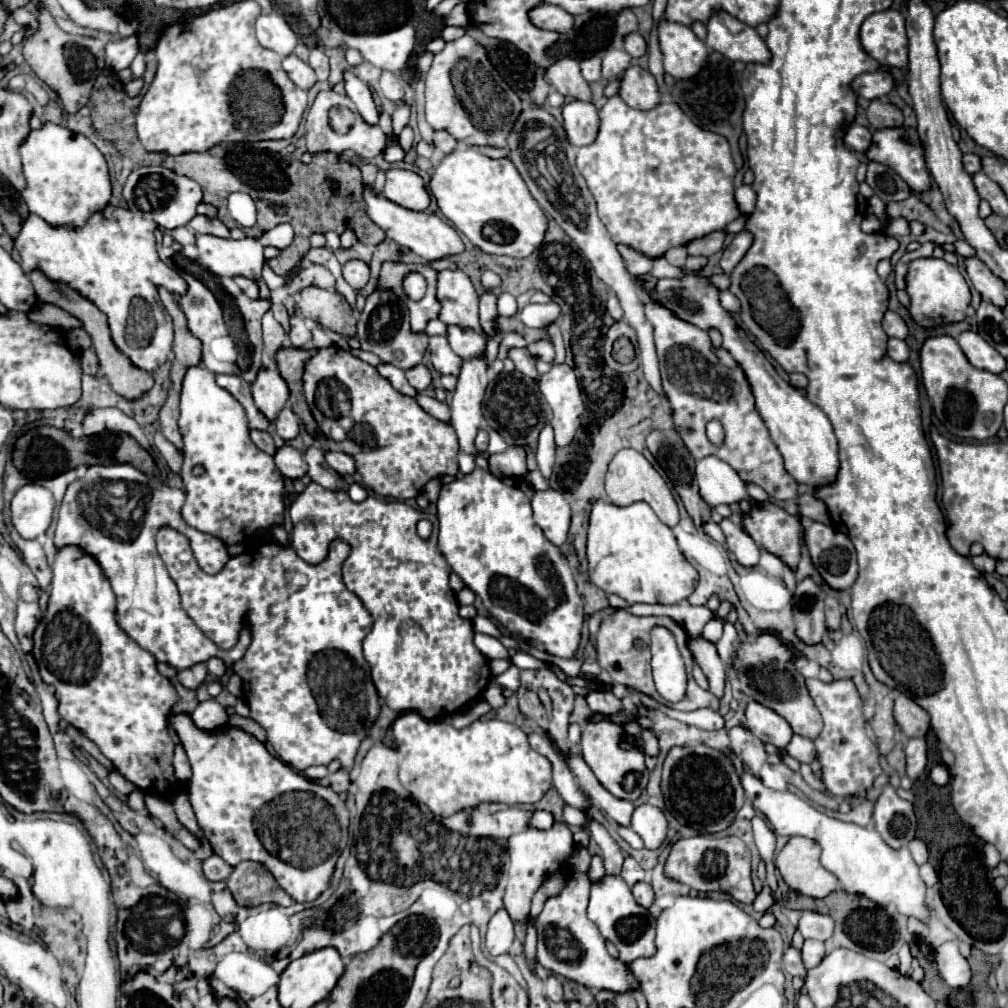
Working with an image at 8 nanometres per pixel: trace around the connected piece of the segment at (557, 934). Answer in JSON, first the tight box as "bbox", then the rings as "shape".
{"bbox":[534,873,638,993],"shape":[[[574,873],[568,885],[558,895],[546,899],[542,913],[534,921],[534,927],[538,931],[538,961],[552,973],[578,981],[592,991],[608,989],[614,993],[626,993],[638,989],[632,971],[620,959],[610,957],[600,931],[592,921],[588,921],[586,917],[588,893],[590,893],[588,873]]]}

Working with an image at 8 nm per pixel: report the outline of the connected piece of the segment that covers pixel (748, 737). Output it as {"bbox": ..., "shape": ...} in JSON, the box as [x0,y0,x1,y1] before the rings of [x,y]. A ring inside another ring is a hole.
{"bbox":[728,727,766,773],"shape":[[[732,727],[728,731],[728,737],[734,755],[738,755],[750,771],[758,773],[766,763],[766,751],[762,741],[758,737],[752,737],[752,733],[748,733],[748,729],[742,727]]]}

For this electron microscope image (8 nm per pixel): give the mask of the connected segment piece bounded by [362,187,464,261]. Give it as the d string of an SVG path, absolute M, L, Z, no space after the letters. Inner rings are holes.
M364 187L362 199L366 203L368 219L372 223L376 223L380 229L384 229L386 237L396 241L400 247L410 249L412 253L416 253L424 261L436 261L436 259L450 257L450 255L456 255L456 253L464 251L464 243L462 243L460 235L456 233L456 229L452 229L438 215L426 215L426 213L420 213L420 211L400 207L400 205L392 203L390 199L386 199L384 195L376 193L372 187Z

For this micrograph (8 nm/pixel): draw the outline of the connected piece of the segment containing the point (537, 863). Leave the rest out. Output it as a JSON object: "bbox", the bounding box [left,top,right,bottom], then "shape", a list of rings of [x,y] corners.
{"bbox":[504,823,574,921],"shape":[[[554,823],[548,831],[540,831],[528,827],[508,839],[508,855],[510,855],[510,871],[508,871],[508,887],[504,893],[504,909],[514,921],[526,921],[530,913],[530,903],[538,887],[544,883],[548,873],[558,869],[568,871],[566,859],[574,851],[572,831],[564,823]]]}

